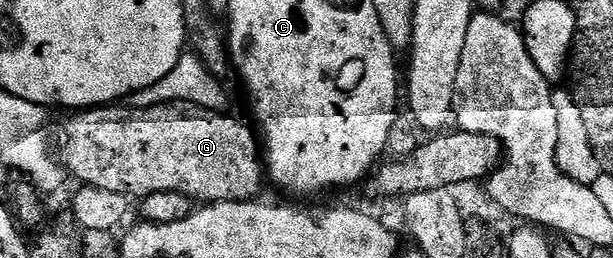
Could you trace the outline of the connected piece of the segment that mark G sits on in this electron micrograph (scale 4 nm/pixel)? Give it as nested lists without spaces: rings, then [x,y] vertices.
[[[166,103],[165,105],[155,105],[154,107],[97,107],[87,111],[76,111],[71,114],[69,121],[64,121],[60,125],[60,130],[54,133],[54,145],[60,148],[58,152],[58,161],[69,174],[72,173],[80,180],[81,186],[93,185],[102,191],[118,191],[132,199],[143,199],[154,195],[158,191],[178,191],[182,195],[191,197],[196,203],[211,203],[214,201],[251,201],[259,198],[260,188],[266,185],[266,165],[262,160],[262,149],[258,144],[258,137],[255,132],[252,133],[240,121],[228,117],[224,113],[215,113],[209,109],[198,107],[194,103]]]

